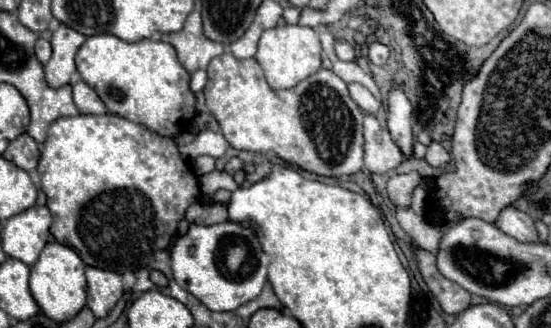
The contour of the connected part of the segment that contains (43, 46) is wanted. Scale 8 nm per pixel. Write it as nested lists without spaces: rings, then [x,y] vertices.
[[[39,38],[37,44],[35,44],[35,54],[37,54],[37,60],[45,66],[49,62],[49,58],[51,58],[51,42]]]

